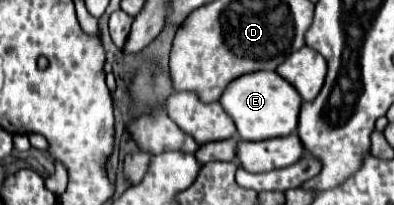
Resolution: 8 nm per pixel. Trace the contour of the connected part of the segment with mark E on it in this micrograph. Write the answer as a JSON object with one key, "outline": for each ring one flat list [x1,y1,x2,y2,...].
{"outline":[[256,71,232,81,230,89,222,93,220,105,230,115,238,129,238,135,244,141,264,141,272,137,286,137,296,131,302,97,278,73]]}

